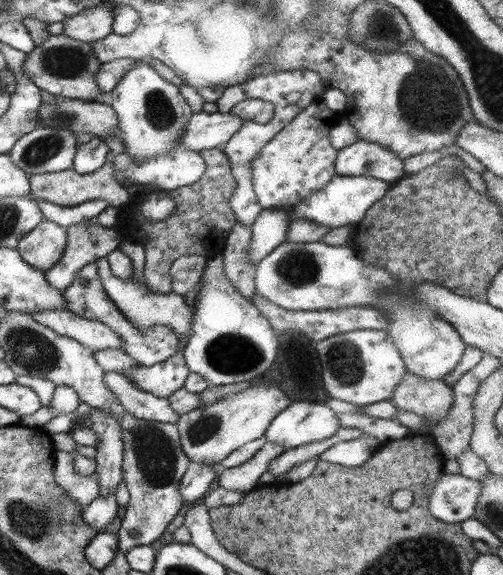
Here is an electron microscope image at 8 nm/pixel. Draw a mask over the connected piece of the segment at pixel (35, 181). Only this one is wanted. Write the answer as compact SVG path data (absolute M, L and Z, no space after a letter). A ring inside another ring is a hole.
M111 153L105 160L104 164L90 174L81 175L74 172L71 168L58 172L36 173L29 177L29 190L32 197L42 201L44 206L48 204L58 204L58 206L78 206L87 201L102 200L108 204L108 207L124 208L126 204L131 202L131 198L127 194L125 187L120 185L114 178L112 172Z

